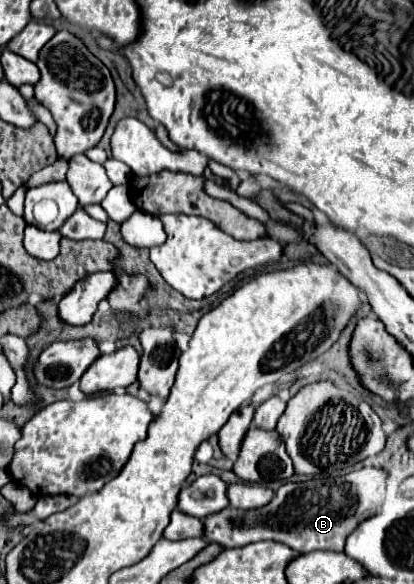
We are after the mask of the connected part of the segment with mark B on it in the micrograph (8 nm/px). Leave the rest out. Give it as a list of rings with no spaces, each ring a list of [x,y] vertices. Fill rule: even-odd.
[[[363,467],[335,479],[309,479],[301,483],[287,481],[275,493],[263,483],[231,483],[227,487],[231,507],[205,517],[203,535],[221,547],[245,547],[257,541],[277,541],[297,553],[311,553],[317,549],[343,551],[355,525],[373,517],[383,505],[385,481],[385,469]]]

